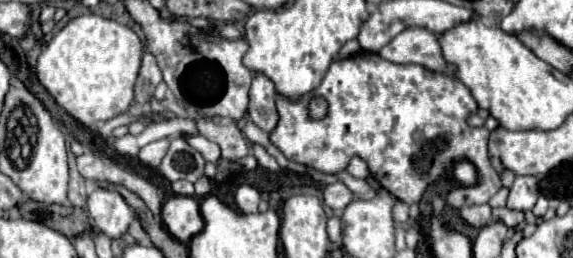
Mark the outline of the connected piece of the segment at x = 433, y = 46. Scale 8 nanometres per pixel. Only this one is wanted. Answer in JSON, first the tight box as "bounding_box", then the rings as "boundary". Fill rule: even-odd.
{"bounding_box":[381,26,455,76],"boundary":[[[409,26],[401,34],[397,34],[385,48],[381,48],[381,58],[397,62],[397,64],[419,64],[429,70],[455,76],[455,66],[445,62],[439,46],[439,34]]]}

